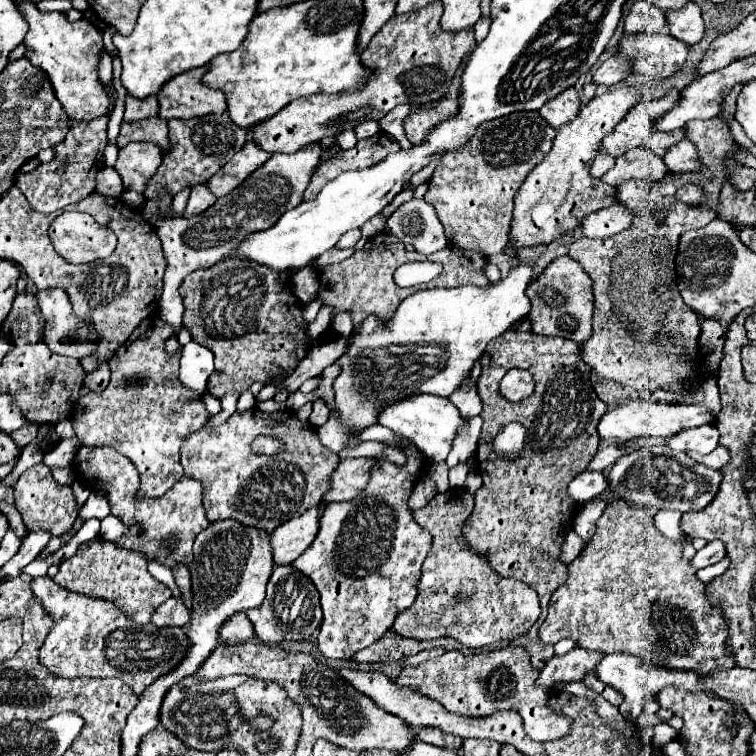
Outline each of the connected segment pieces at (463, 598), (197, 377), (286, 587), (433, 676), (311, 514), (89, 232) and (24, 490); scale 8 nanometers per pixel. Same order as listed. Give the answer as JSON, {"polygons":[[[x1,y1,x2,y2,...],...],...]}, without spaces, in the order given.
{"polygons":[[[451,488,445,494,437,494,425,508,413,512,413,520,425,528,433,536,431,550,423,562,421,568,421,582,419,582,419,594,413,602,411,608,399,612,393,622,393,630,401,636,409,638,439,638,439,636,451,636,459,640,467,648,485,648,493,646,497,642,511,642,519,636,523,636,539,618,541,608,539,608,539,598,533,588,519,580,511,578,501,578,491,572,487,560,483,556,475,556,461,534,463,522,471,514,473,508,473,494,469,494,465,488]],[[189,342,181,350,179,380,185,388,203,394,207,390,207,378,213,372,213,352,197,342]],[[275,566,267,584,267,598,259,608,247,610,249,620,255,626,255,634,263,642,279,644,283,640,305,640,321,626,319,592,313,582,297,572,293,566]],[[521,646,499,648,491,652,479,652,475,656,465,656,457,650,445,652,439,658,431,658,415,668,403,668,397,676,399,684,415,684,427,696,439,700,449,712,465,716,489,716,497,710,515,708,525,722,527,734,537,742,557,740,569,732,571,720,567,716,557,716,547,708,549,690,535,688,537,672,529,662,529,654]],[[309,508,301,516,275,528,271,536,271,554,275,564,291,564,315,540,319,528,319,508]],[[63,212,49,226,49,236,55,250,67,262,97,262,107,258,115,246,117,236,111,228,97,224,87,213]],[[35,464,33,468,25,470,21,474,21,478,17,480,17,484,13,486,13,490,15,490,17,510,21,512,25,524,31,532,49,530,53,536,59,536,59,534,67,532,73,526,73,522,77,520,79,506,75,504,71,488,57,484,51,470,45,464]]]}

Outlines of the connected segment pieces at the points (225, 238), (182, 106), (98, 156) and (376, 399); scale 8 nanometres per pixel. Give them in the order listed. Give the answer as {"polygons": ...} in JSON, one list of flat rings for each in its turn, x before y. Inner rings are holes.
{"polygons":[[[307,144,299,152,293,154,273,154,261,168,257,168,235,192,219,198,213,208,201,212,193,218,159,218,155,222,155,230,163,242,163,252,167,258,167,270,163,276,163,294,159,300,159,318,173,326,174,334,165,342,165,350,174,353,181,345,177,334,183,320,183,299,179,294,179,286,183,278,197,270,207,268,219,262,247,232,259,232,263,228,271,228,283,212,299,206,303,202,303,192,313,178,317,166,321,164,323,148,319,144]],[[207,66,187,70,175,78,171,78,163,92,159,92,159,116,163,120,171,118,199,118,207,114,223,114,227,112,225,94,209,88,201,82]],[[109,82,105,86,105,92,109,96,109,112,103,116,97,116,95,120,89,122,79,122,79,120,69,120,69,132,63,138,63,142,53,146,55,158,51,162,39,164,39,168,35,168,33,172,19,172,17,174,17,186,23,192,23,196,29,200,31,208,37,212,55,212,67,204,79,202,85,196,95,192,95,176,97,176,97,168,101,170,105,166,103,162,103,150,107,146,107,124,111,118,111,112,115,108,115,96,113,96,113,82],[67,164,65,174,57,174,55,170]],[[517,264,505,280,485,288,431,288,407,296,393,312,391,320,367,316,349,336,343,356,335,362,341,374,333,382,337,414,317,428,325,448,339,454,343,448,357,448,357,434,379,424,379,414,387,404,401,402,417,394,451,396,473,362,485,352,489,340,503,334,513,322,527,316,531,304,525,288,533,280,531,264]]]}

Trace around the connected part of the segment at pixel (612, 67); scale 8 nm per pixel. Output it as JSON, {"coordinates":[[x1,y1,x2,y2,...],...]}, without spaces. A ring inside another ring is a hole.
{"coordinates":[[611,56,611,58,607,58,607,60,595,70,595,74,593,74,593,82,599,84,599,86,607,86,607,88,611,88,613,84,625,80,629,72,631,72,631,70,629,70,627,60,619,58,619,56]]}

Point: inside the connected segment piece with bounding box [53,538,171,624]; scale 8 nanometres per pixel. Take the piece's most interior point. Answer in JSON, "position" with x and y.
{"position":[101,569]}

